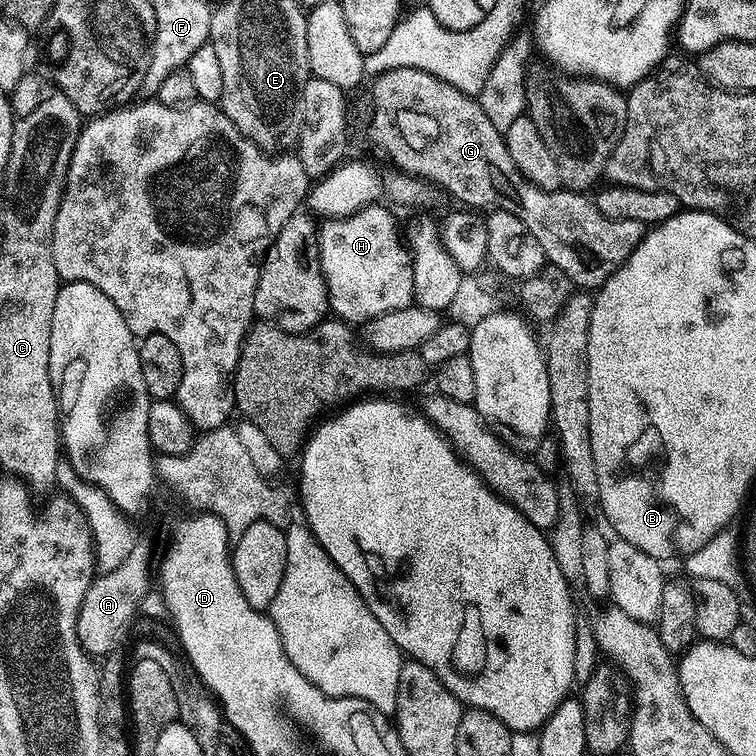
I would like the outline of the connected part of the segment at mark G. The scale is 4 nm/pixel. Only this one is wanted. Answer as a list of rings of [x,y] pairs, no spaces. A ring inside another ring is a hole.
[[[412,68],[384,72],[375,77],[371,84],[375,108],[372,112],[372,136],[397,164],[397,169],[428,182],[434,180],[469,209],[481,210],[487,204],[492,204],[490,206],[522,218],[526,230],[530,230],[530,234],[538,238],[538,246],[542,246],[545,261],[562,270],[562,274],[566,274],[566,278],[570,278],[577,289],[599,290],[644,241],[646,225],[642,222],[629,222],[626,218],[606,218],[606,214],[598,210],[595,199],[589,198],[583,192],[543,192],[541,188],[530,183],[520,173],[518,166],[514,166],[514,158],[510,158],[510,150],[506,150],[502,133],[486,118],[477,97],[467,96],[462,90],[455,89],[449,82],[439,80],[434,74]]]

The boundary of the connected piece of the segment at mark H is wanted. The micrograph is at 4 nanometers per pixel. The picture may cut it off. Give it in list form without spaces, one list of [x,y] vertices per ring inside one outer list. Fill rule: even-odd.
[[[374,203],[368,205],[368,207],[366,208],[359,208],[358,211],[350,214],[349,216],[338,216],[335,218],[325,219],[318,228],[318,235],[320,238],[320,265],[322,266],[324,281],[326,282],[326,286],[328,287],[328,306],[333,313],[337,312],[337,314],[340,315],[342,319],[349,320],[349,322],[344,321],[347,322],[349,325],[357,324],[357,326],[363,326],[367,324],[368,321],[373,320],[374,318],[378,318],[379,316],[381,316],[382,314],[386,314],[390,310],[402,310],[402,302],[406,300],[406,288],[400,288],[400,286],[398,286],[398,288],[386,288],[386,286],[384,286],[384,282],[388,282],[388,280],[390,280],[390,282],[402,282],[402,280],[406,282],[404,270],[402,270],[400,274],[398,274],[398,272],[394,272],[394,274],[390,272],[388,276],[386,276],[386,274],[380,274],[380,272],[382,272],[382,266],[380,266],[380,262],[382,262],[382,250],[384,250],[384,248],[382,248],[382,244],[396,244],[396,240],[402,235],[402,229],[400,229],[399,226],[396,225],[396,220],[394,217],[392,217],[391,210],[393,211],[393,209],[391,207],[388,207],[389,209],[380,207],[381,205],[379,203]]]

